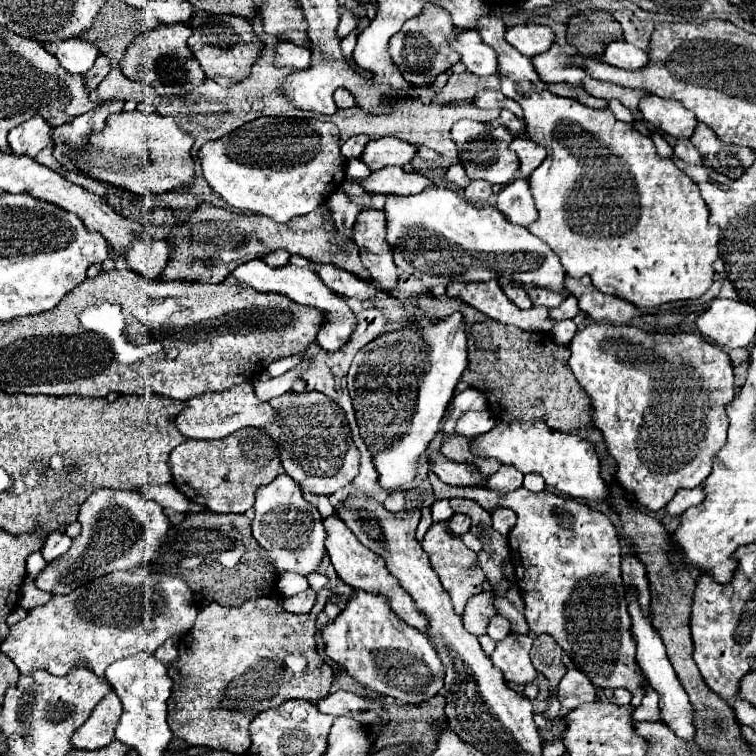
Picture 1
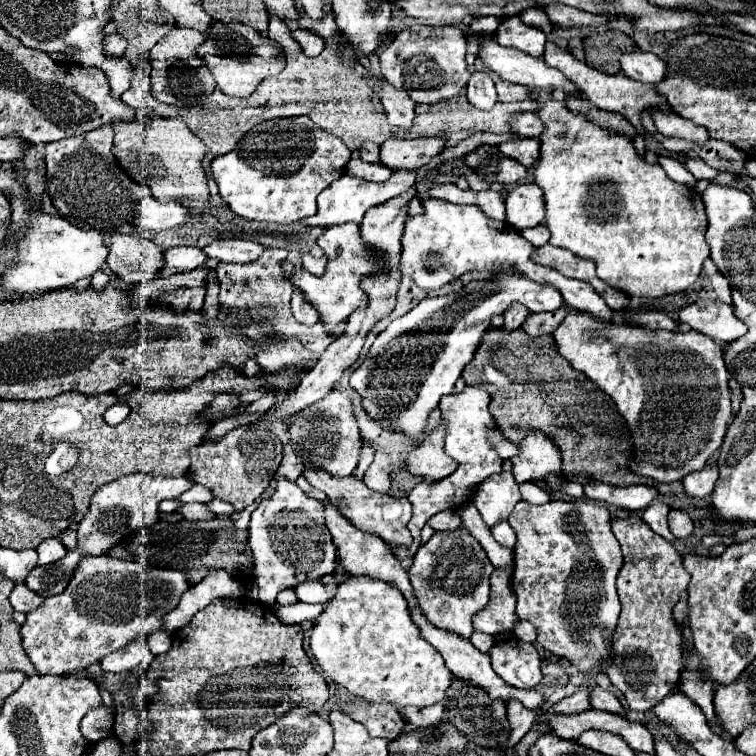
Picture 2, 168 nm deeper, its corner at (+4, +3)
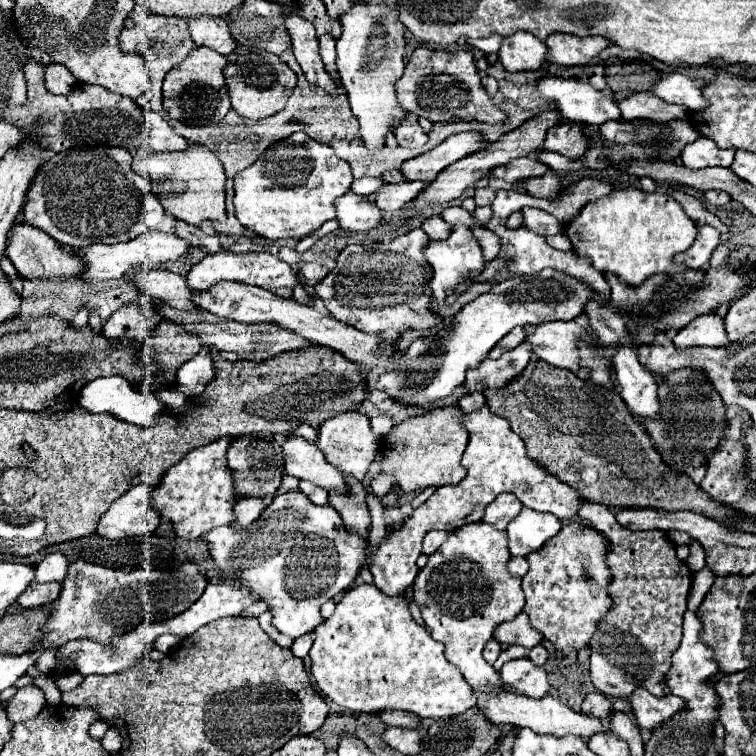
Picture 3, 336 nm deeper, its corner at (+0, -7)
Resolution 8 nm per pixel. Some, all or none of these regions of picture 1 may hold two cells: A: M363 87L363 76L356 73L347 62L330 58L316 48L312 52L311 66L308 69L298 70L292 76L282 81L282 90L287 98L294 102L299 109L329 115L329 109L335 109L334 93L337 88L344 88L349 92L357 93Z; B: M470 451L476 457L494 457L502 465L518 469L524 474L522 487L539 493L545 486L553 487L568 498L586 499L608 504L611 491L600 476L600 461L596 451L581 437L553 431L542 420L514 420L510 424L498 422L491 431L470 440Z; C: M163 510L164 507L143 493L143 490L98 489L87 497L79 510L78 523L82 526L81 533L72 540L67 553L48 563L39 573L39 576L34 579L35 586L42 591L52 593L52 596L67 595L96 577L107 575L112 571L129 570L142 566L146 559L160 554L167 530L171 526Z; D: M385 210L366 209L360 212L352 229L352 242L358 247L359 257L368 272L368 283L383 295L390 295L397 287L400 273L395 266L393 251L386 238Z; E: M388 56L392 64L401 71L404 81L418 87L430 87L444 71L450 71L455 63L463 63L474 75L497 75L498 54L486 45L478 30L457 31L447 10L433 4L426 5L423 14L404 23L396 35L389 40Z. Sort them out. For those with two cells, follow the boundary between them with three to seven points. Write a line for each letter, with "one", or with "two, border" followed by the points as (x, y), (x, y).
A: one
B: two, border (524, 475), (529, 472), (535, 472), (542, 478), (545, 485)
C: one
D: one
E: two, border (457, 31), (451, 40), (452, 47), (459, 55), (460, 61)

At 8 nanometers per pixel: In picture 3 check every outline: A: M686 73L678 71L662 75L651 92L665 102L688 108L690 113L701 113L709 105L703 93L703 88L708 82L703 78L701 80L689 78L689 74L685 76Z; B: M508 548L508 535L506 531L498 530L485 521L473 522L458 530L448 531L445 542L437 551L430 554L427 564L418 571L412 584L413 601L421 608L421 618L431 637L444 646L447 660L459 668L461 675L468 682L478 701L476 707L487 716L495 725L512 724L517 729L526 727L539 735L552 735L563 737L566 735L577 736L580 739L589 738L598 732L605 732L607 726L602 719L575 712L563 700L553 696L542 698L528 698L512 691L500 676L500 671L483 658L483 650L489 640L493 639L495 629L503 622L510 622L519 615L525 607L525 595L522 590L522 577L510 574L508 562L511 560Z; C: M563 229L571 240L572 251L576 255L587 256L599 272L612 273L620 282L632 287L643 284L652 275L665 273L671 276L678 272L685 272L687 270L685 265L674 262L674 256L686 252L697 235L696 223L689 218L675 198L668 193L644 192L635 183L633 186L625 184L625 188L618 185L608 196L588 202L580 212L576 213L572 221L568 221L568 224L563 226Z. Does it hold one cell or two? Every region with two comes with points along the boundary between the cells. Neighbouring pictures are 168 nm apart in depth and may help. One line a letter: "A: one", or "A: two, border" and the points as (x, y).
A: one
B: two, border (474, 690), (477, 689), (491, 694), (510, 690)
C: one

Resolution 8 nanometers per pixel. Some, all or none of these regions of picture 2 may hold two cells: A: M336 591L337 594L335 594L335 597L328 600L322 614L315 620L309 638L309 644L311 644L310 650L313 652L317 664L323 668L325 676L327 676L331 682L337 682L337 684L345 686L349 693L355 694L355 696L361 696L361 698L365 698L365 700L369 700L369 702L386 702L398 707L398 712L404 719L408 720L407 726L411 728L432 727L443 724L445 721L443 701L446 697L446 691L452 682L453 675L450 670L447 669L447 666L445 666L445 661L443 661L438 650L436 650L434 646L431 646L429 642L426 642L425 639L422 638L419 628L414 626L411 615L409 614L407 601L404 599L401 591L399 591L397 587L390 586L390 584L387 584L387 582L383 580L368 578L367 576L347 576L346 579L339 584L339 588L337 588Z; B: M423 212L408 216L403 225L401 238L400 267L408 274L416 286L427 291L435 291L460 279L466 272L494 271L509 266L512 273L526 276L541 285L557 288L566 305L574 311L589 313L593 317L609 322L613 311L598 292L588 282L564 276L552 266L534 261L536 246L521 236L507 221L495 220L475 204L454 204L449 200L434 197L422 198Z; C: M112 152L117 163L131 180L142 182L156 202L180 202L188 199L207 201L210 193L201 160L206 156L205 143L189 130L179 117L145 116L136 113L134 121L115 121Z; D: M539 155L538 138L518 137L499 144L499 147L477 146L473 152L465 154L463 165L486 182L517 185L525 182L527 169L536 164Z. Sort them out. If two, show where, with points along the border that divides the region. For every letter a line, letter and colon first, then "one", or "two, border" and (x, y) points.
A: two, border (442, 703), (437, 702), (423, 706), (409, 704), (398, 707)
B: one
C: one
D: two, border (498, 147), (501, 153), (512, 157), (526, 169)

